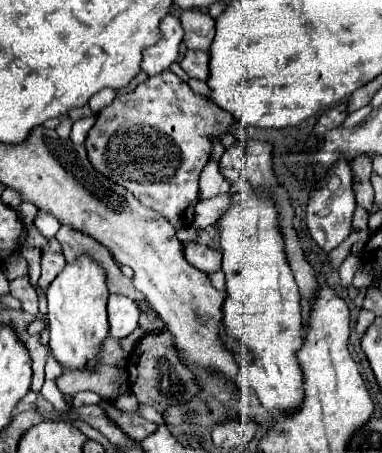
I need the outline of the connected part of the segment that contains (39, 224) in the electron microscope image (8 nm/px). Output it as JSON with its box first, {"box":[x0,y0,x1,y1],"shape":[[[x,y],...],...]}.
{"box":[34,212,60,238],"shape":[[[38,212],[38,216],[34,218],[34,226],[38,228],[38,232],[42,236],[50,238],[56,234],[56,230],[60,230],[60,222],[52,214],[46,214],[46,216],[42,216],[42,214],[46,214],[46,212]]]}

